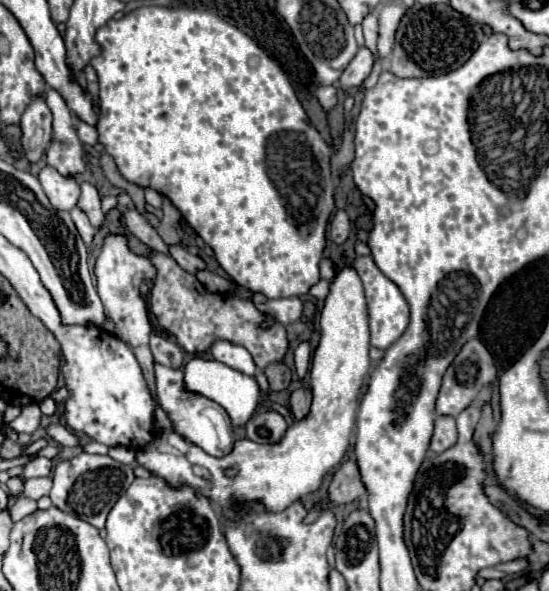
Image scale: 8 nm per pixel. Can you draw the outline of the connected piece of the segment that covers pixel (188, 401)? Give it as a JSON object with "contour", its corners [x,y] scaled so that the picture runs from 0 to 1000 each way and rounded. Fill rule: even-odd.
{"contour":[[[281,614],[281,628],[284,628],[284,658],[288,658],[288,675],[295,682],[295,692],[306,699],[310,712],[317,716],[317,729],[324,729],[328,736],[335,736],[342,746],[357,750],[361,756],[368,756],[375,766],[390,770],[390,773],[408,773],[412,766],[419,766],[423,753],[401,753],[397,739],[390,739],[390,723],[383,712],[372,709],[368,695],[386,689],[393,695],[401,695],[404,702],[412,702],[404,695],[404,689],[397,689],[390,679],[368,672],[368,668],[353,668],[335,662],[335,648],[332,648],[332,628],[328,624],[310,624],[310,621],[295,621],[288,614]],[[375,712],[375,719],[372,719]]]}

